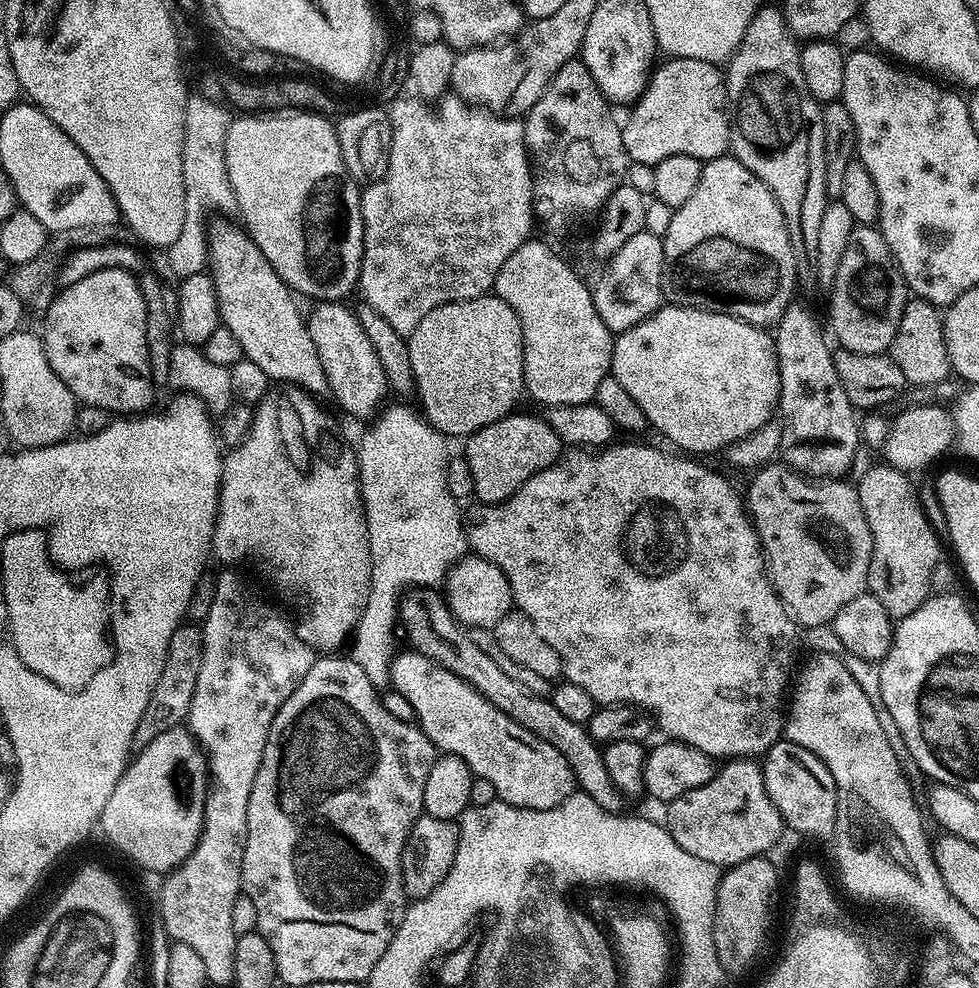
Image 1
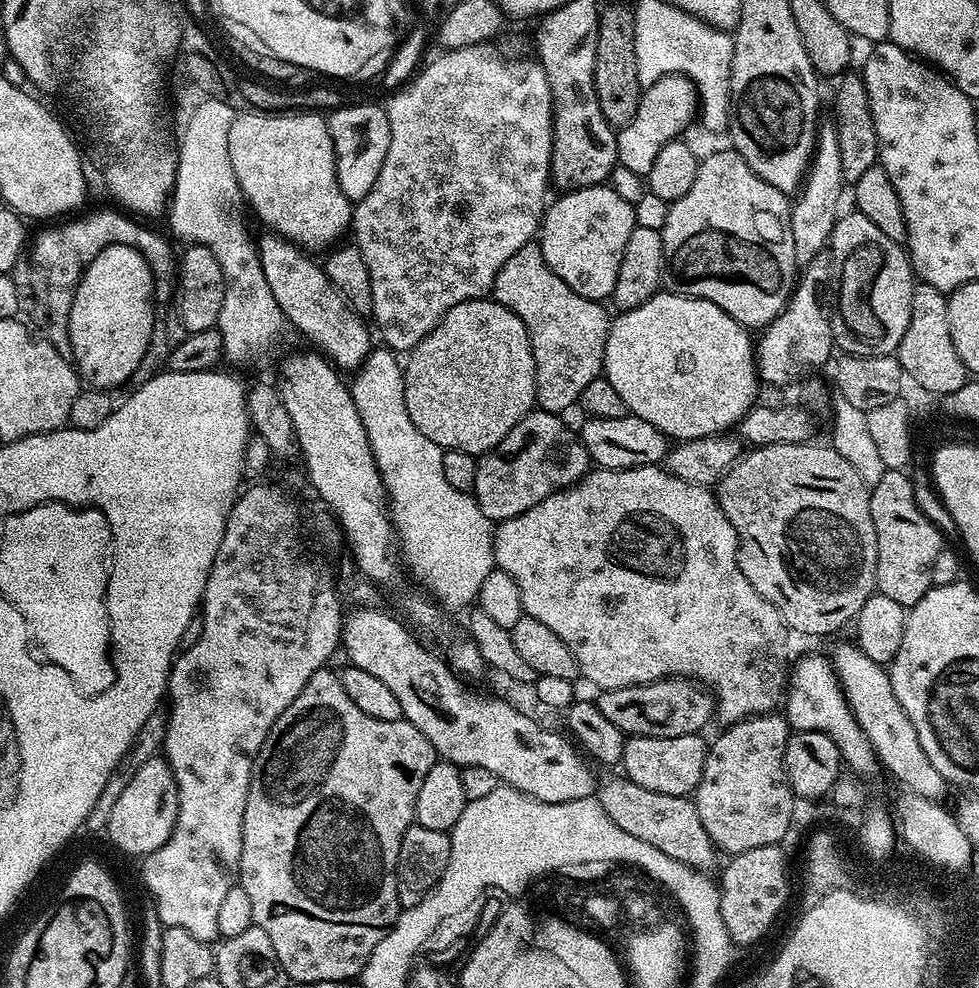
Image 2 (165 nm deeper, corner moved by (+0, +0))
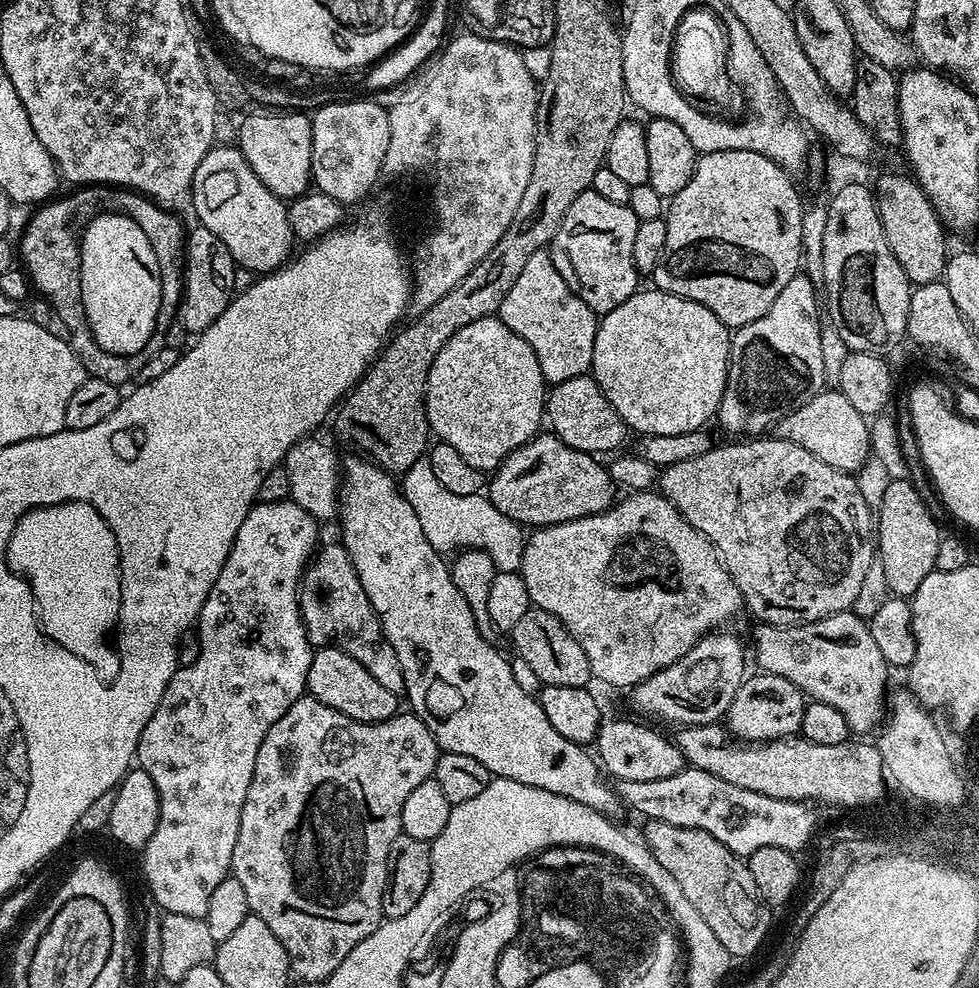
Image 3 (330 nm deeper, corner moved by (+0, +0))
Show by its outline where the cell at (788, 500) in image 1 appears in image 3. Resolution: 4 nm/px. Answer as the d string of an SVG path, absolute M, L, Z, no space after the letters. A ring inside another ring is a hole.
M740 438L735 442L728 442L732 444L722 445L721 448L720 445L714 446L706 454L698 454L698 458L686 458L686 462L667 465L659 473L659 491L713 544L724 561L724 568L730 574L734 586L738 586L743 607L749 608L757 616L757 621L765 624L809 624L839 612L849 611L853 607L852 603L859 598L860 591L868 580L868 571L874 568L874 561L878 556L878 524L866 504L866 499L862 498L857 477L853 473L830 466L830 462L822 462L822 458L814 458L810 450L802 450L802 446L794 442L779 438L768 439Z

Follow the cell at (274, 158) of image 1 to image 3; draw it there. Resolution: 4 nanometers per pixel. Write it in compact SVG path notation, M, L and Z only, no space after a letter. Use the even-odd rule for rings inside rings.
M300 110L264 115L268 116L245 115L245 120L239 121L238 147L265 186L281 200L291 202L312 184L312 121Z

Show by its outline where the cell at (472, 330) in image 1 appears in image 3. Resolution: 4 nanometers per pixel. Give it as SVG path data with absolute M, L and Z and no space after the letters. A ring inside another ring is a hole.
M499 315L487 316L478 318L478 322L470 322L470 326L462 326L462 330L458 330L458 334L454 334L454 338L450 338L450 342L442 346L442 350L438 350L438 358L434 358L434 366L430 366L430 374L426 378L424 405L431 435L439 443L454 446L454 450L458 450L458 454L462 454L462 458L466 458L470 466L482 470L485 474L491 474L510 453L518 450L518 446L530 442L541 431L546 420L546 381L542 374L542 366L538 366L538 358L534 358L534 350L530 350L530 342L518 338L518 334L514 334L514 330L510 330L510 326L506 326Z

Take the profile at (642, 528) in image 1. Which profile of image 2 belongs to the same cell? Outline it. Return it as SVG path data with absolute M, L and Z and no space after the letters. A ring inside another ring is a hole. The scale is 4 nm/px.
M647 464L637 468L593 467L577 484L571 484L569 488L542 498L538 506L530 506L530 510L514 518L499 521L492 537L496 568L514 578L518 594L522 598L524 615L538 618L538 622L544 623L549 630L554 630L554 634L558 634L558 638L562 638L562 642L570 646L570 654L574 654L580 667L580 676L588 679L593 684L593 689L621 688L649 684L655 680L687 678L703 684L711 691L715 715L721 716L725 725L745 720L748 716L762 716L781 703L790 671L790 629L777 608L769 600L762 598L762 594L758 594L758 590L750 586L746 574L742 574L736 531L734 526L730 526L730 518L722 514L720 503L716 501L716 493L711 487L683 481L660 464Z

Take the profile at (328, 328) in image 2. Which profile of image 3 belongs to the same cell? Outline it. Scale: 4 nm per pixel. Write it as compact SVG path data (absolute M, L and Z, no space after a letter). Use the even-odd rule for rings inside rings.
M214 146L198 162L190 189L192 208L199 227L222 238L222 246L230 250L241 269L253 274L271 274L287 264L293 255L294 237L288 221L288 204L250 170L250 162L236 146Z

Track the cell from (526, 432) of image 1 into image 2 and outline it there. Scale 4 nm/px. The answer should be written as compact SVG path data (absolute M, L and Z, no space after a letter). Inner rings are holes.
M533 410L524 416L496 448L491 448L476 461L478 478L474 478L474 495L482 514L493 522L509 520L542 498L571 484L577 484L590 471L588 451L579 435L563 424L554 412Z

